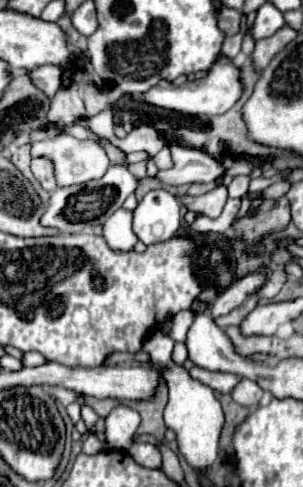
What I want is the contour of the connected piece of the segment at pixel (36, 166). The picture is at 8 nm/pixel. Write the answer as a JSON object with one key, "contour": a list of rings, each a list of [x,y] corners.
{"contour":[[[45,156],[33,158],[31,170],[33,170],[35,178],[41,182],[41,186],[43,186],[45,190],[55,190],[55,188],[57,188],[57,184],[55,184],[55,174],[53,174],[55,168],[53,168],[53,164],[51,164],[49,158],[45,158]]]}

